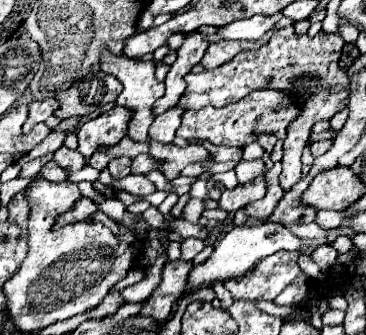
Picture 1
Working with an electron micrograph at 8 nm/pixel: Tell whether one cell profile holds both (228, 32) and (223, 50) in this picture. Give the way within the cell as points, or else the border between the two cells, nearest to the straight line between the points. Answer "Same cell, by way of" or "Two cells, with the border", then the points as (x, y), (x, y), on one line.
Two cells, with the border (222, 40), (259, 40), (262, 36), (264, 36), (264, 34), (266, 34), (273, 28)

